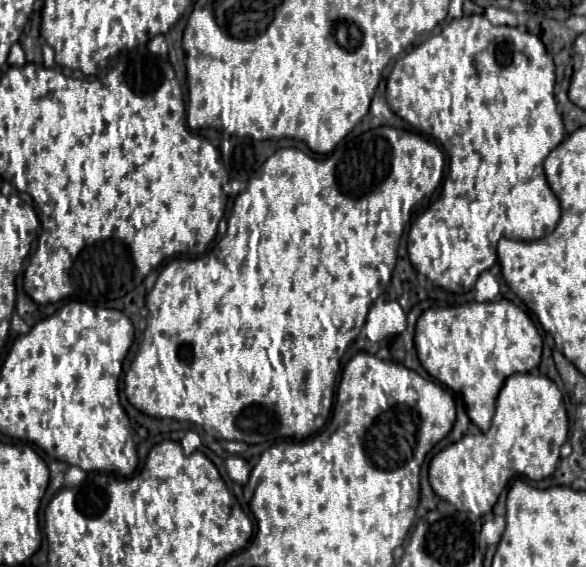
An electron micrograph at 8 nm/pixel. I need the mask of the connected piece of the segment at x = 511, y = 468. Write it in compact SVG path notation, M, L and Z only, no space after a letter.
M513 374L499 392L491 428L487 432L467 434L433 456L429 464L431 488L457 510L465 512L467 500L467 512L485 516L493 510L499 494L513 476L525 476L535 482L551 476L567 434L569 420L559 388L541 374Z

